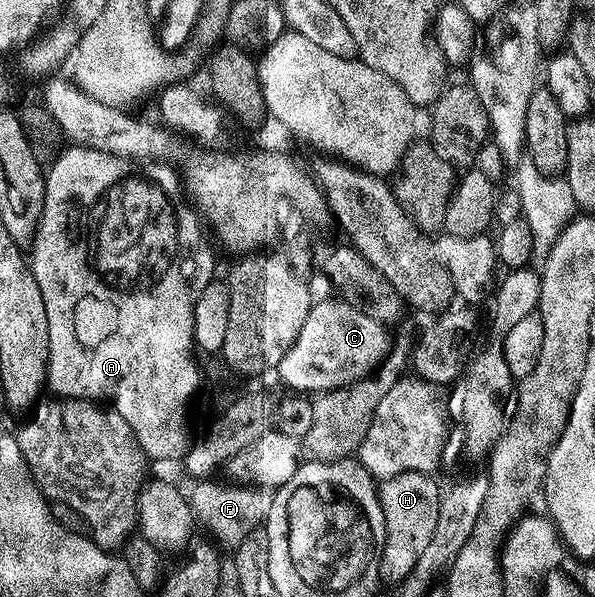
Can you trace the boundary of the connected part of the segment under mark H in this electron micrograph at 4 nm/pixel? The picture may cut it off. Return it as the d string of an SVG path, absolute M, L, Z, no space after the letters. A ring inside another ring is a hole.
M405 472L384 479L378 485L381 510L387 523L385 542L379 554L379 575L384 581L406 580L437 530L441 488L434 478L434 475L425 472Z

